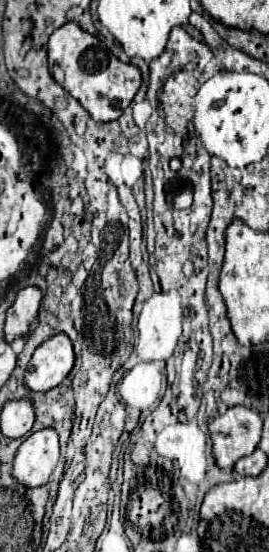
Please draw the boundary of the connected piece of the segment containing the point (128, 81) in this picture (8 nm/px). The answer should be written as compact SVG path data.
M72 21L64 23L50 35L48 61L58 85L64 87L90 113L94 121L118 119L142 83L142 75L136 65L122 63L114 55L110 59L106 45Z

